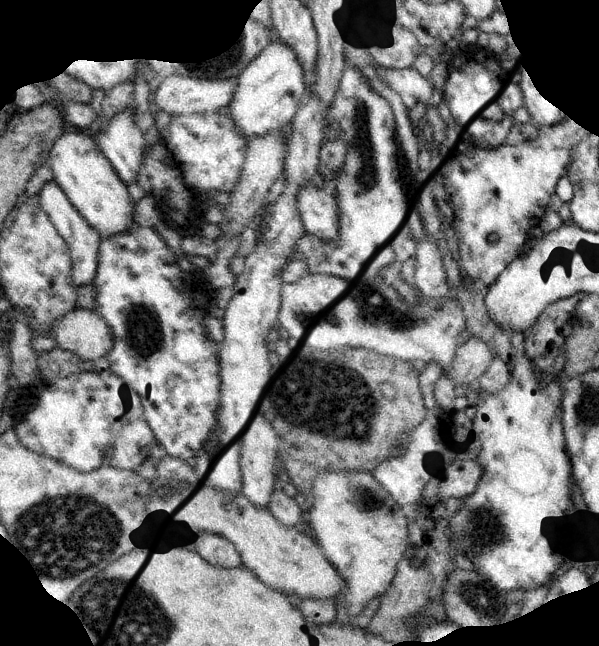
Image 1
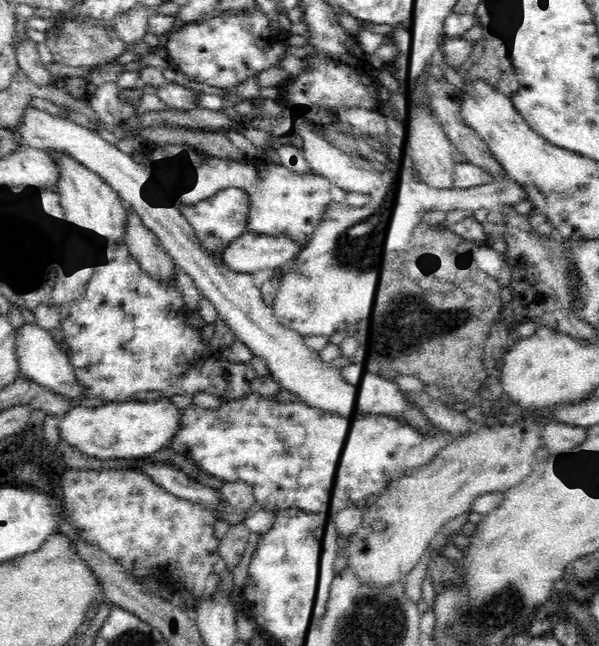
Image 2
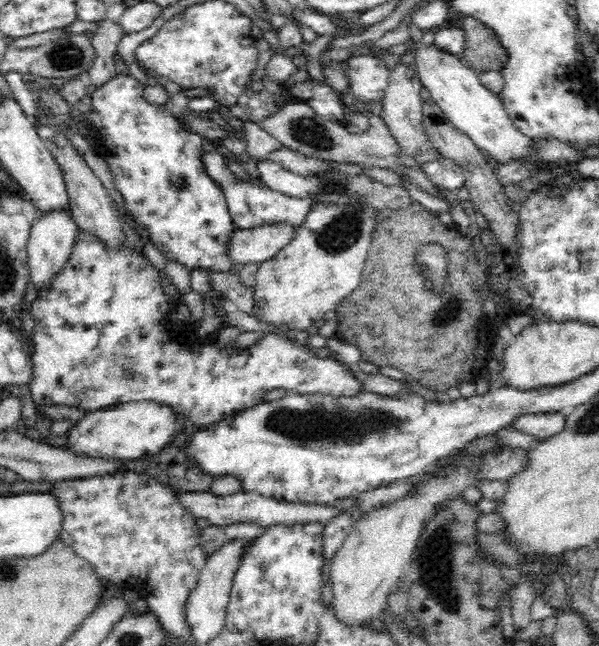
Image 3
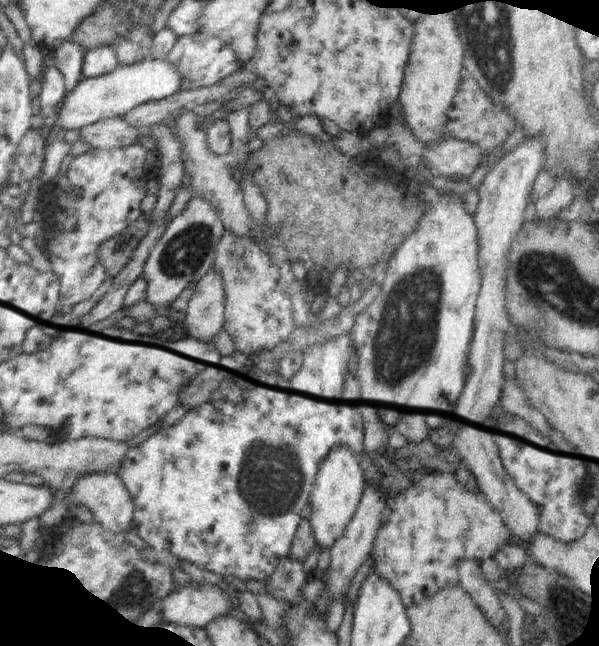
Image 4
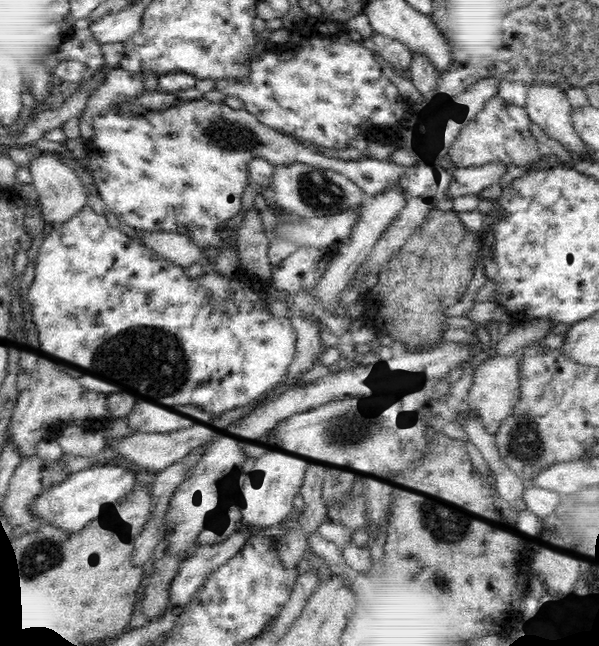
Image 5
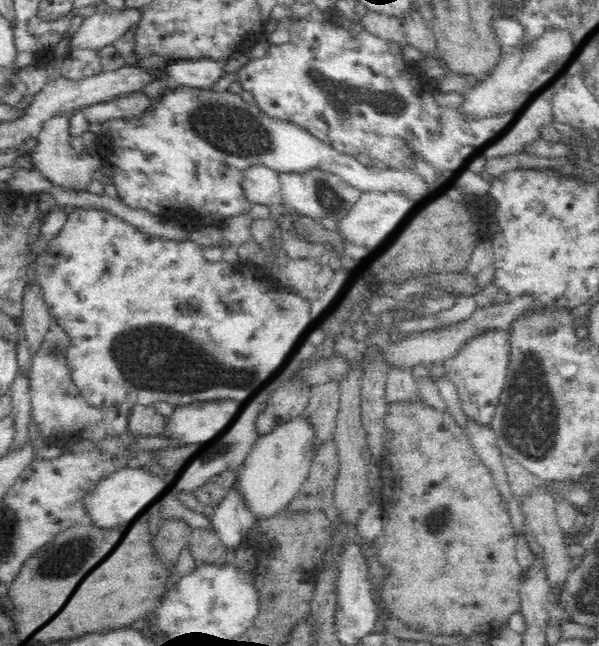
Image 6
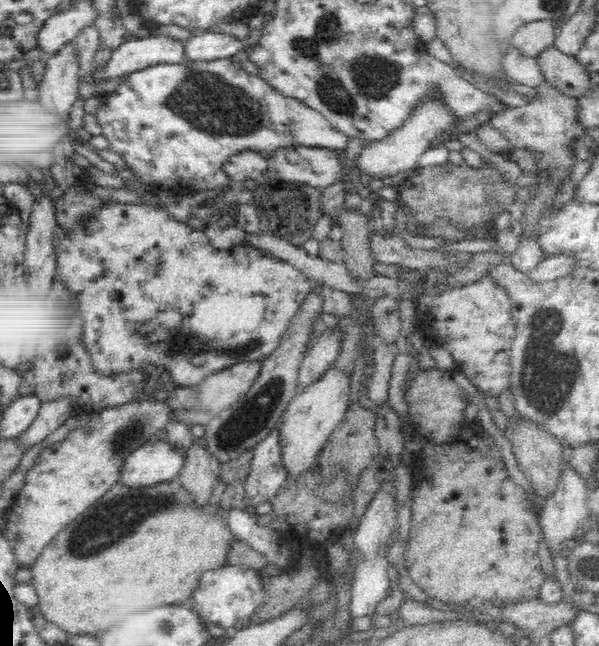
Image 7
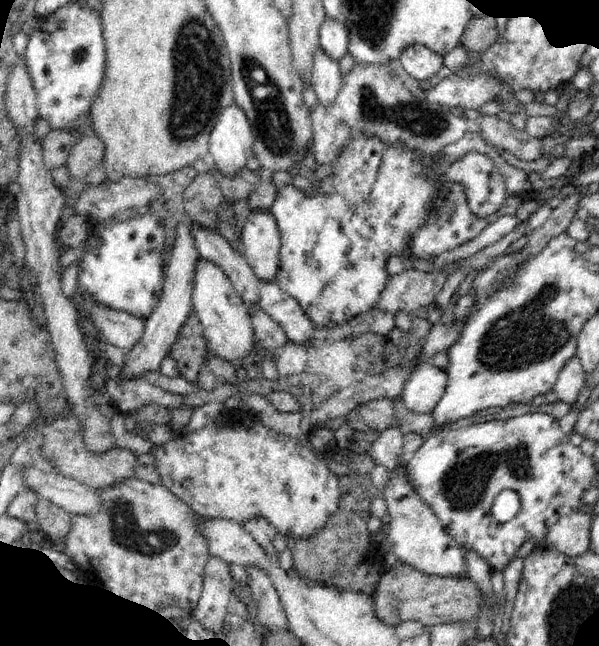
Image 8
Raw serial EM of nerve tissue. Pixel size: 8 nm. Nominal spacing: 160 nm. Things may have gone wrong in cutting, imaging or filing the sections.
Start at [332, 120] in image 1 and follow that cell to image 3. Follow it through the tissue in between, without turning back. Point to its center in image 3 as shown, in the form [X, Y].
[252, 204]

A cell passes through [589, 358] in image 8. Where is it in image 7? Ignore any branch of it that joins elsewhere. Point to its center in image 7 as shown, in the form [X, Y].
[137, 54]

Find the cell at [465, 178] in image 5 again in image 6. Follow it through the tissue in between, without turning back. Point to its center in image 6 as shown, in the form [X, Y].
[535, 114]

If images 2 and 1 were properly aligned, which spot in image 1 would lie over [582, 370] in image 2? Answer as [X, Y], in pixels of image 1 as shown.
[389, 574]

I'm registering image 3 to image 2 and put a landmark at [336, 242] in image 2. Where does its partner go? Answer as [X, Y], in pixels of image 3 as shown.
[303, 242]

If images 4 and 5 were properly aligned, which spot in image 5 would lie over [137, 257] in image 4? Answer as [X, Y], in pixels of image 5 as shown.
[301, 152]

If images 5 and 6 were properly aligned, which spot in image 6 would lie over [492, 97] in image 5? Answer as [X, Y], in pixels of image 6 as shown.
[503, 103]

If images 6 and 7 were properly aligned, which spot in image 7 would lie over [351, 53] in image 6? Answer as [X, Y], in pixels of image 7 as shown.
[338, 27]

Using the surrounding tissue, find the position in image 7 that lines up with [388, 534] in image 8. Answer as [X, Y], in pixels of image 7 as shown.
[449, 126]

